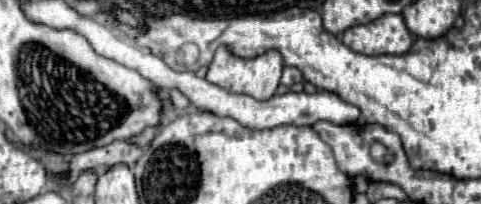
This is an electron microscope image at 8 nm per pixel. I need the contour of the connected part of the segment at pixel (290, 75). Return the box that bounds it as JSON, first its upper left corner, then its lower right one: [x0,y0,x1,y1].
[281,67,303,87]

